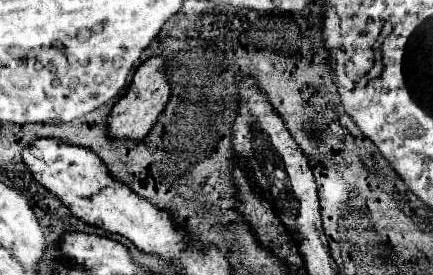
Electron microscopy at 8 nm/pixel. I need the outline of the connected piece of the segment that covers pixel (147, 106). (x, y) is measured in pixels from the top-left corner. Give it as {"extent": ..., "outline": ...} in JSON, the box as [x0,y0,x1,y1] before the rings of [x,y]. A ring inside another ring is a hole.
{"extent":[107,57,169,141],"outline":[[[153,57],[147,59],[133,75],[131,85],[127,87],[125,95],[113,105],[109,117],[107,117],[107,135],[111,139],[131,139],[131,141],[141,141],[149,129],[157,123],[159,113],[163,111],[163,107],[169,101],[169,83],[167,83],[167,75],[165,75],[165,67],[163,67],[163,59],[161,57]]]}

